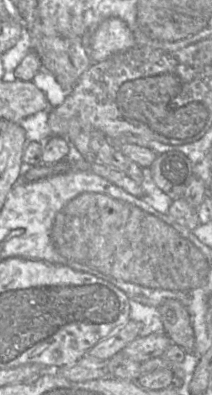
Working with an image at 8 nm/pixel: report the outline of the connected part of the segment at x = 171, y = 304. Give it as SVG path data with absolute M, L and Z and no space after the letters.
M167 299L157 310L161 316L164 333L171 341L186 352L194 351L195 335L191 316L186 307L178 300Z

